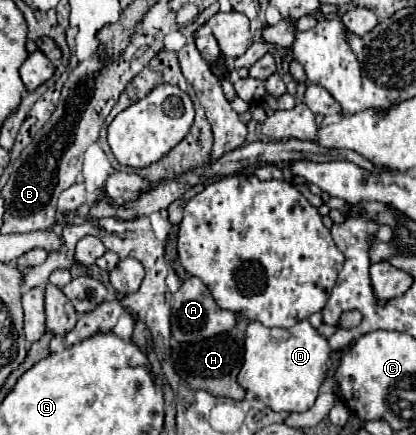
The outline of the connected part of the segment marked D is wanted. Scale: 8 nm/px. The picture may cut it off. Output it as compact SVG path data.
M301 320L293 328L267 328L261 322L249 322L245 362L237 382L273 412L305 412L313 406L319 386L323 384L329 354L331 348L327 340L317 334L309 320Z

